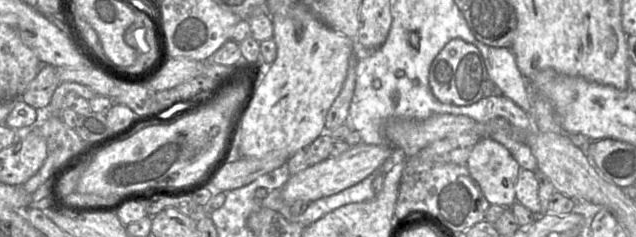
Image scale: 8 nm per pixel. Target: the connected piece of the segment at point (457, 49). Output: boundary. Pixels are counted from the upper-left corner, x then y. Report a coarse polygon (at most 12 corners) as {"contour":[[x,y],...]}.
{"contour":[[450,40],[429,86],[442,103],[474,104],[488,72],[480,51]]}

